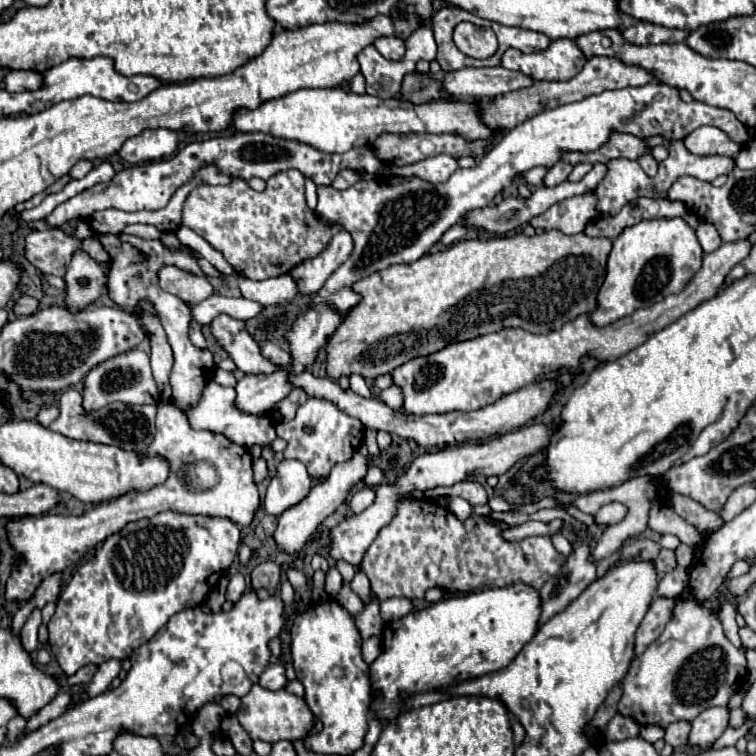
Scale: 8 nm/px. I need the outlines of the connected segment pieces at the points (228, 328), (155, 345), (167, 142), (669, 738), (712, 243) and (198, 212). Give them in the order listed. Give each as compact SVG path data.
M218 314L210 322L210 332L244 374L268 374L268 370L276 370L276 364L260 354L260 346L248 334L244 320Z
M140 314L140 320L144 322L144 328L150 334L150 360L152 360L152 372L156 382L160 382L160 396L162 402L170 400L170 386L168 386L168 376L172 368L172 348L168 344L166 334L160 322L152 318L152 314Z
M144 130L144 134L128 138L118 154L130 164L142 164L170 158L176 150L178 134L174 130Z
M686 720L674 722L674 724L670 724L670 726L666 728L666 736L664 736L664 740L666 740L666 742L670 742L674 748L684 746L684 744L688 744L690 728L692 728L692 724L690 724L690 722L686 722Z
M700 222L700 226L696 228L696 236L698 236L698 242L700 242L700 246L702 246L702 250L706 254L714 252L722 244L716 228L712 224L708 224L708 222Z
M288 170L272 176L264 192L256 192L242 178L232 178L226 186L196 186L182 212L182 224L200 234L246 278L272 278L290 272L296 264L314 258L340 226L324 226L320 218L306 206L306 178L298 170Z

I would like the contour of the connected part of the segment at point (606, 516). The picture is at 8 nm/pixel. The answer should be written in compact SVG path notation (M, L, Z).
M610 502L610 504L606 504L606 506L602 506L602 508L598 510L598 514L594 516L594 520L596 520L598 524L602 524L602 526L614 526L614 524L622 522L626 514L628 514L628 508L626 508L624 504L620 504L620 502Z

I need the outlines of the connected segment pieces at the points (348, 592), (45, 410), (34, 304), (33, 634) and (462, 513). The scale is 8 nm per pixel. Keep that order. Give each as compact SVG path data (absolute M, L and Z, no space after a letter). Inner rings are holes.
M344 584L344 586L342 586L342 590L338 592L336 600L338 600L338 604L340 604L340 606L344 606L350 614L358 614L360 610L364 610L364 604L360 602L360 598L352 592L352 588L350 588L348 584Z
M48 404L48 406L42 406L42 408L38 410L36 422L40 422L42 426L50 426L56 418L58 418L58 406L56 406L56 404Z
M22 296L14 306L14 312L18 316L32 316L38 310L40 310L40 302L36 298L32 298L32 296Z
M36 608L36 610L32 610L30 618L26 620L26 624L20 630L20 638L24 638L24 646L28 646L30 652L34 652L38 648L38 628L40 628L40 622L42 622L42 614Z
M456 496L448 498L448 510L452 510L452 514L456 514L458 518L468 518L468 514L472 514L472 506L464 498Z

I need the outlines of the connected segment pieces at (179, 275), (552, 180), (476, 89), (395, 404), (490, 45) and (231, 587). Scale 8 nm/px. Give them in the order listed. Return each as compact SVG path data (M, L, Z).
M166 266L164 270L160 270L160 286L168 288L168 292L180 294L180 298L184 298L192 306L200 304L202 300L214 294L214 288L206 278L184 274L182 270L176 270L174 266Z
M556 162L556 166L552 166L548 170L548 174L544 178L544 184L546 186L558 186L568 178L570 172L572 172L572 166L568 162Z
M496 66L496 68L462 68L456 72L446 72L440 84L442 90L454 98L486 98L486 96L490 98L520 88L528 88L534 84L534 80L520 72Z
M390 386L386 390L380 392L380 400L384 404L388 404L392 410L402 410L404 406L404 394L402 394L402 388L400 386Z
M460 22L454 30L454 42L464 54L476 58L486 59L496 54L498 40L492 28L478 28L470 22Z
M234 574L232 580L230 580L230 584L228 584L226 600L232 602L232 604L236 604L244 596L244 592L246 592L246 580L244 580L244 576L242 574Z

